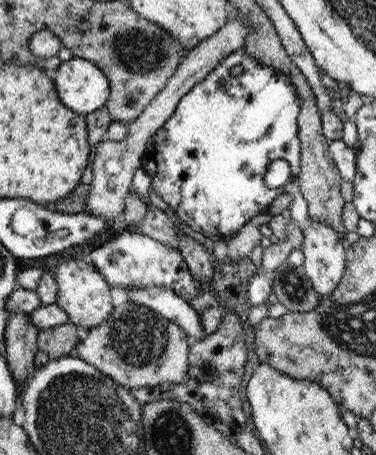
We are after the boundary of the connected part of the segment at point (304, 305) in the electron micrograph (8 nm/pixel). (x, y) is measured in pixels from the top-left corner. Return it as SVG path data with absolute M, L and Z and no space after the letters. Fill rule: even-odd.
M286 261L271 272L272 293L289 313L309 312L320 302L319 296L312 288L303 266L293 266Z

